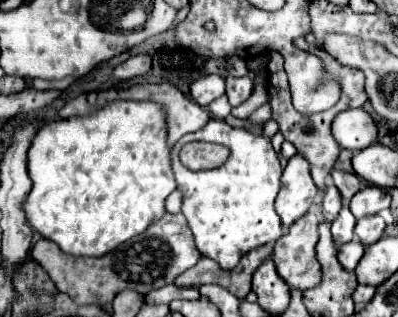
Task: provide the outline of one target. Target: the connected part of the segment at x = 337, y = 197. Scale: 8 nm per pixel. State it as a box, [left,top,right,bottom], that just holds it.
[323,182,343,222]

